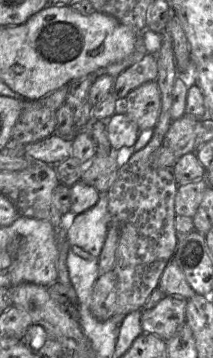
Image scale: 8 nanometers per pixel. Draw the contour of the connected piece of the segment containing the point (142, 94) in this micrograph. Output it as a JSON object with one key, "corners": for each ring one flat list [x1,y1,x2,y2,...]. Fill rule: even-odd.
{"corners":[[150,81,130,91,122,100,122,110,139,130,154,129,161,111,161,94,157,81]]}

